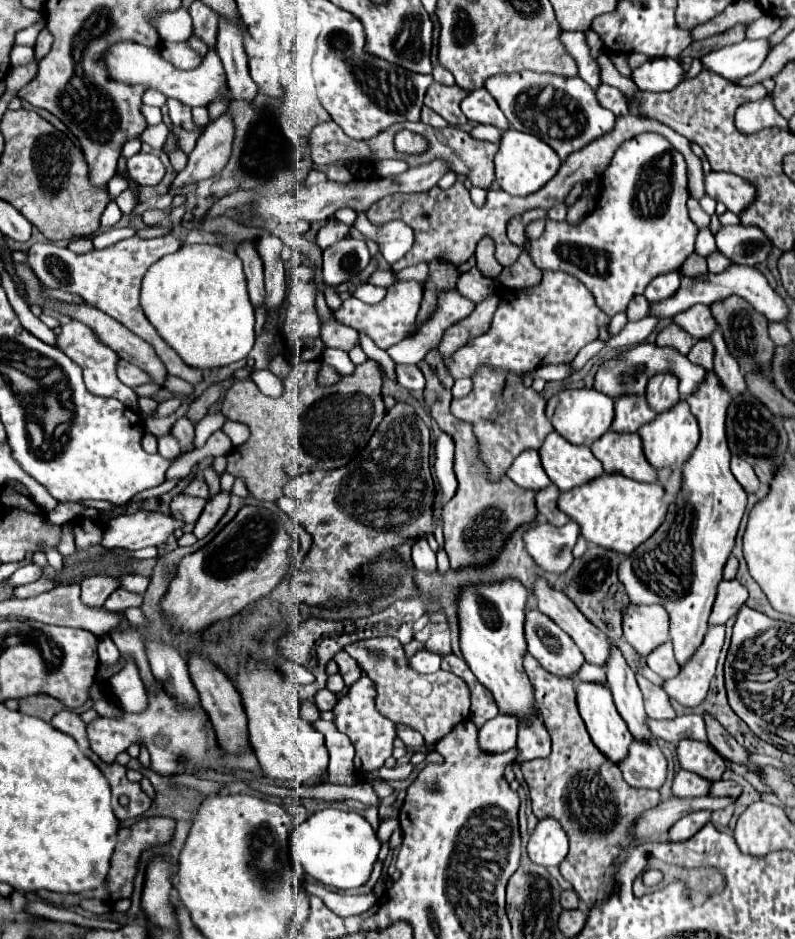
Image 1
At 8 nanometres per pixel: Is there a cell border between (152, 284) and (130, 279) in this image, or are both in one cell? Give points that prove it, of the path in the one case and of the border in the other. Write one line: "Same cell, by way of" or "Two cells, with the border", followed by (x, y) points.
Two cells, with the border (175, 252), (155, 262), (147, 270), (142, 281), (139, 302), (147, 320), (152, 324)

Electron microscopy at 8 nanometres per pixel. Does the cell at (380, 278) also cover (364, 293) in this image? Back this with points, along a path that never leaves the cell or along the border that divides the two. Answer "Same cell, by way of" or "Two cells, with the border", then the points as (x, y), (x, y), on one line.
Two cells, with the border (367, 283), (373, 286), (380, 286), (386, 289)

